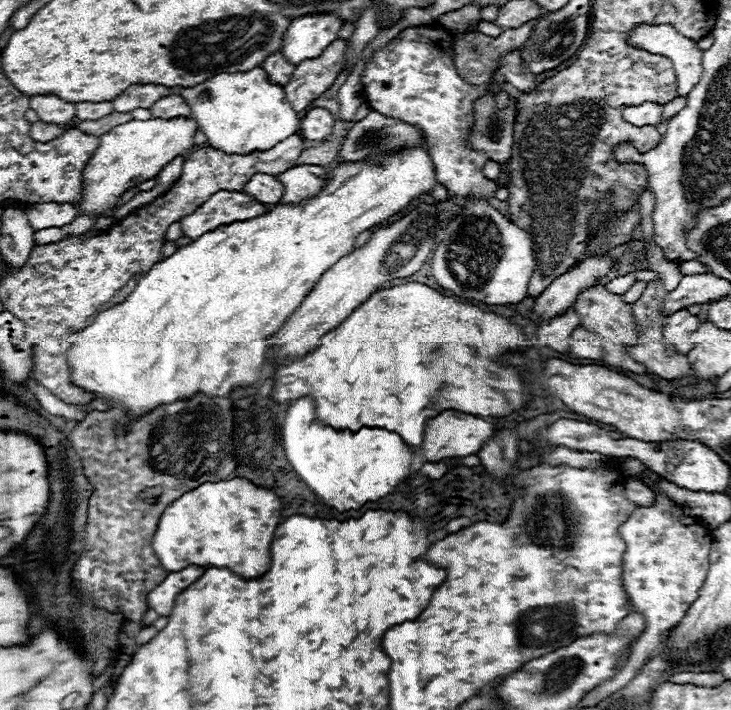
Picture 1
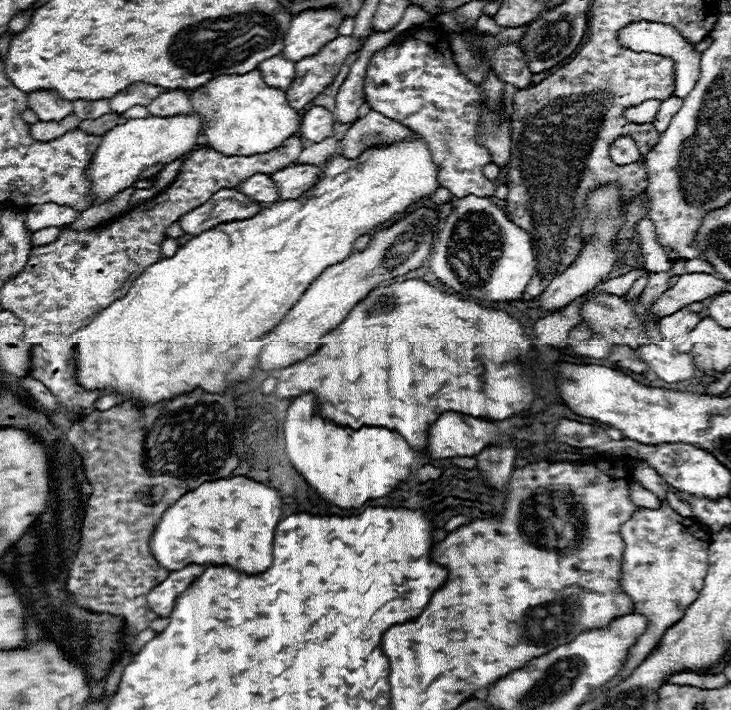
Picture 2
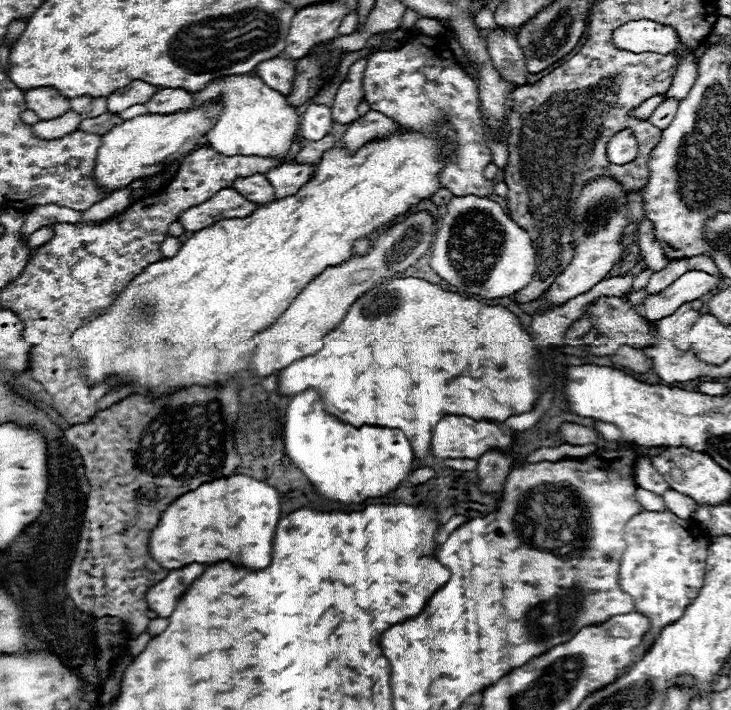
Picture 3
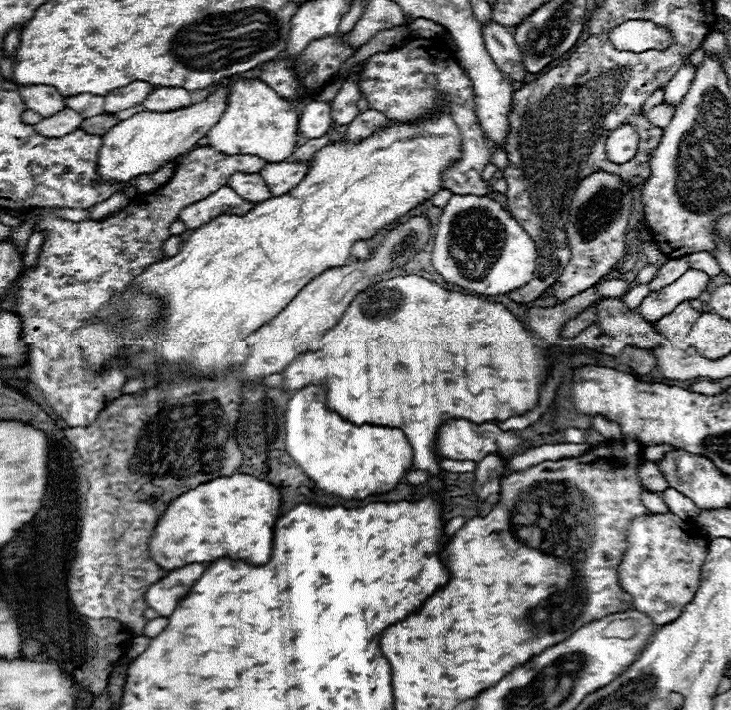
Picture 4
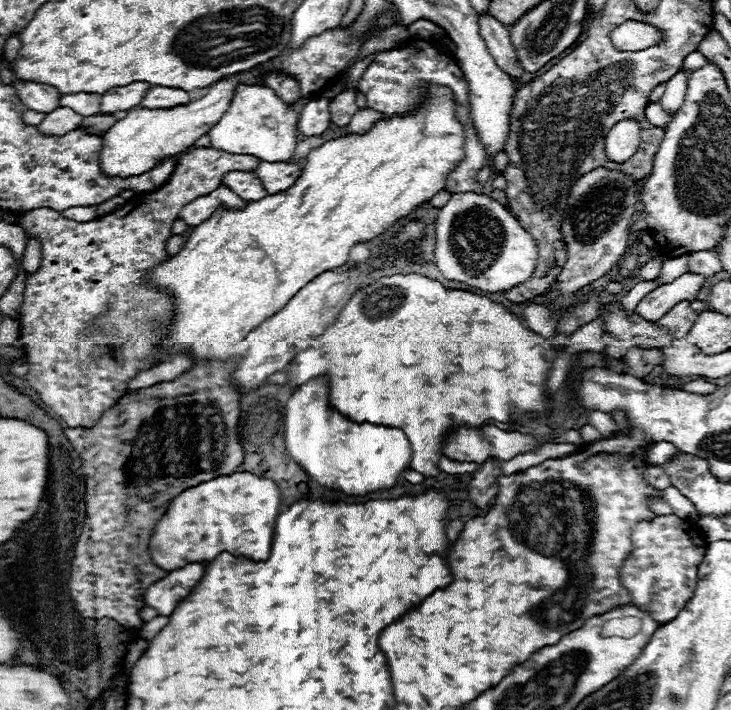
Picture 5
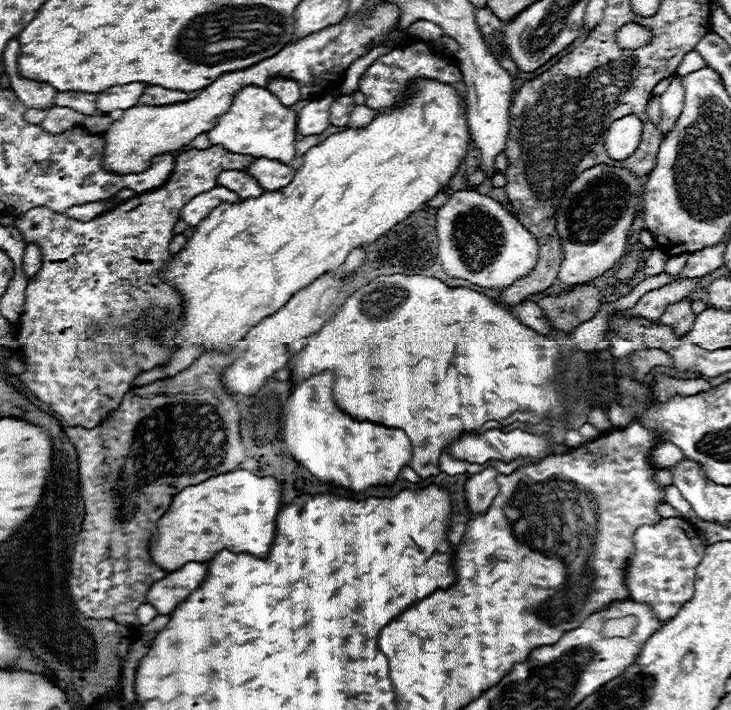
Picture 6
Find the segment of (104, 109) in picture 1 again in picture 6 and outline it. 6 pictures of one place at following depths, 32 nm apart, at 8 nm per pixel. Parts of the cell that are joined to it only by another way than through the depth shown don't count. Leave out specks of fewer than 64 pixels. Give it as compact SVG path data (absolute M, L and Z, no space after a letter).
M70 92L70 94L56 94L56 106L66 106L66 108L74 108L78 112L82 112L84 116L92 116L98 114L96 108L96 94L88 94L88 92Z

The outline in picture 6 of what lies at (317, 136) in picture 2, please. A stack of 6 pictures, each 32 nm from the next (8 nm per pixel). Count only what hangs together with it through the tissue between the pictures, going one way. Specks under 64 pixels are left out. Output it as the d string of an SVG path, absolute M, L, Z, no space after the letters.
M332 96L320 98L320 100L312 100L308 102L302 112L298 114L298 134L302 136L314 136L314 134L322 134L328 126L330 126L330 104L334 102Z

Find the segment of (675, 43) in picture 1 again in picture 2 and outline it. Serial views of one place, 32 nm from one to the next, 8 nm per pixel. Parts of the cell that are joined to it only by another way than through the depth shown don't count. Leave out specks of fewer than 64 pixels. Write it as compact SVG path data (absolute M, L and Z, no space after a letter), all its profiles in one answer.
M634 22L630 24L626 30L618 32L618 38L622 42L622 46L630 46L630 50L646 50L646 52L654 52L654 54L662 54L662 56L670 56L674 60L674 70L676 70L676 88L674 88L674 96L678 98L686 98L686 94L694 88L694 84L700 78L700 58L702 52L696 50L694 44L690 44L686 38L682 38L680 34L676 34L676 28L668 26L668 24L654 24L654 22Z

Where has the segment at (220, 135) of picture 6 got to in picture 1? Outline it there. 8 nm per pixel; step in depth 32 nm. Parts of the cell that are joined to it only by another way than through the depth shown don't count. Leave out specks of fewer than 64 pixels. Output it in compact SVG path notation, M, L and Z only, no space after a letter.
M256 66L248 72L218 74L194 88L180 88L178 94L190 102L192 118L206 134L208 144L226 152L246 154L250 150L270 150L278 142L300 132L300 118L286 100L280 84L270 84L268 74Z

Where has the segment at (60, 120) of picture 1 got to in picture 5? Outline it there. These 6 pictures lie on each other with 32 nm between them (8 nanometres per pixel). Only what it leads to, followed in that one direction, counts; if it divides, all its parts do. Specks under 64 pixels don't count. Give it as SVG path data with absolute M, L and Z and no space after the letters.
M14 80L12 84L26 108L42 114L50 114L52 110L60 108L60 92L54 90L54 86L42 86L42 84L18 82L18 80Z

